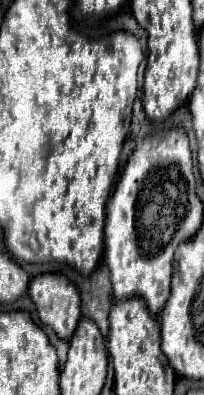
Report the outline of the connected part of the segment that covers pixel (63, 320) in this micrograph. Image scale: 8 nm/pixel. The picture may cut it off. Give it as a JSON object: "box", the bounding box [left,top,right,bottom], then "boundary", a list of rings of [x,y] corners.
{"box":[28,275,80,341],"boundary":[[[38,275],[30,281],[28,295],[32,297],[38,317],[50,325],[58,339],[68,341],[80,321],[80,293],[62,275]]]}

